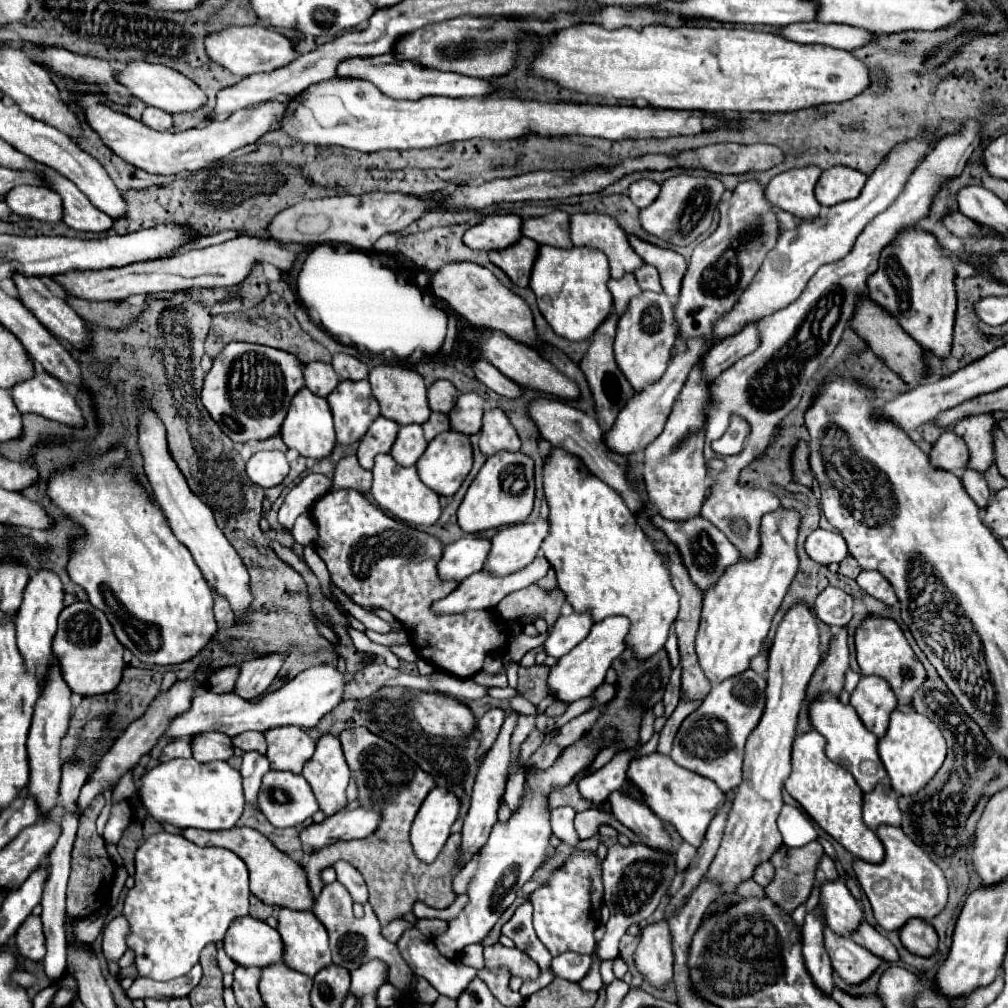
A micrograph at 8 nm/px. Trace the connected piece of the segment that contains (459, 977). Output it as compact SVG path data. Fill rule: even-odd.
M416 927L404 931L402 939L396 943L398 945L398 951L400 955L406 959L408 967L412 969L414 975L418 977L424 977L440 995L444 997L450 997L450 999L458 999L460 993L464 993L464 989L468 987L468 983L476 977L476 969L468 967L468 965L462 965L462 963L452 963L448 961L446 957L442 957L436 949L436 945L432 943L432 939L428 939L426 935L422 935Z

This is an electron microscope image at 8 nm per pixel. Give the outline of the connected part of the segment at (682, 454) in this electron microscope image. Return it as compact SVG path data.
M696 365L674 403L668 423L660 437L644 451L644 483L654 509L670 521L688 521L700 515L706 497L706 467L702 457L704 447L704 411L710 385L702 377L702 367Z

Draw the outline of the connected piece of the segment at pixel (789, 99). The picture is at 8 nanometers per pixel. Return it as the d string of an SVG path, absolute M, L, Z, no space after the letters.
M574 25L556 33L534 59L532 71L552 79L566 89L602 95L622 101L644 97L656 109L698 109L698 111L736 111L736 113L786 113L818 105L842 103L864 93L872 83L868 65L850 51L828 45L800 45L776 33L724 29L724 27L664 27L650 25L642 31L624 27L608 31L600 25Z

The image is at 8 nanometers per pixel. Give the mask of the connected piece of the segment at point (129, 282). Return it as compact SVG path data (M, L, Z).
M240 235L232 241L212 245L206 249L186 251L176 257L132 263L120 269L100 269L100 271L68 271L64 275L56 275L58 281L70 295L88 299L88 301L122 301L132 295L148 295L160 291L182 291L182 289L198 289L198 287L224 287L238 285L244 281L256 263L270 263L280 271L290 271L296 257L306 249L300 243L278 243L272 239L260 239L250 235Z

